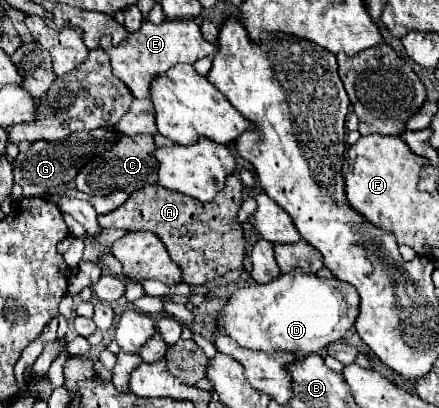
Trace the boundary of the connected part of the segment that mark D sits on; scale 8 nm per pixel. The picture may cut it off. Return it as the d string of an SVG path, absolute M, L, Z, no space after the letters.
M303 270L281 274L269 284L239 288L219 310L215 328L237 340L247 350L265 354L293 352L315 354L343 338L359 314L359 294L337 278L319 278Z

